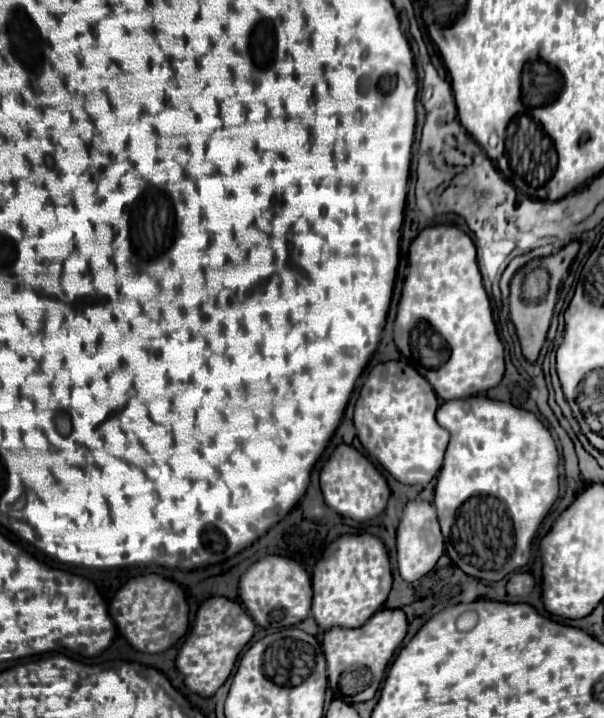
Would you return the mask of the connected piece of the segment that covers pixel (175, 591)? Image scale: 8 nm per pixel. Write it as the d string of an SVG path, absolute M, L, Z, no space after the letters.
M140 574L118 588L108 612L126 640L140 652L162 652L188 630L188 602L182 588L158 574Z

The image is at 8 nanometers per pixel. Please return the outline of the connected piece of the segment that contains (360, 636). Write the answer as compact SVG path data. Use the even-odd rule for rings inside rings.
M400 608L378 610L360 628L330 628L324 634L322 646L328 662L328 680L334 694L336 694L336 688L340 688L342 696L350 698L350 702L356 702L358 696L360 696L360 702L370 700L378 690L384 678L386 666L390 664L396 648L404 640L406 630L408 630L408 620L404 610Z

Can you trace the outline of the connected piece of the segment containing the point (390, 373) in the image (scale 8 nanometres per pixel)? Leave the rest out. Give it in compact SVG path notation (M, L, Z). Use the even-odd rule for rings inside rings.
M398 362L378 364L366 378L354 406L358 438L368 454L374 456L396 480L422 486L438 474L450 438L434 418L438 404L430 384L424 376L414 372L414 368L404 362L400 362L400 366Z

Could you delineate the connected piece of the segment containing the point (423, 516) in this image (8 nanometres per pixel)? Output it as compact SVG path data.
M414 498L404 504L400 524L396 530L396 552L398 552L398 572L400 572L402 580L406 580L406 582L414 582L414 580L422 578L436 566L438 558L444 552L444 538L440 534L438 516L436 516L432 502Z

